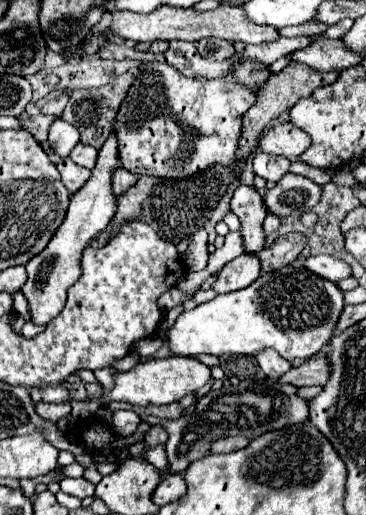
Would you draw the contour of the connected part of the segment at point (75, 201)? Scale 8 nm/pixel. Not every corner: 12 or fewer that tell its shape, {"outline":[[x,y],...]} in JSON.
{"outline":[[110,134],[88,182],[20,288],[30,320],[48,324],[80,278],[82,250],[116,214]]}

